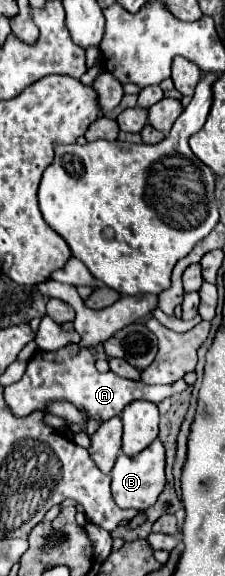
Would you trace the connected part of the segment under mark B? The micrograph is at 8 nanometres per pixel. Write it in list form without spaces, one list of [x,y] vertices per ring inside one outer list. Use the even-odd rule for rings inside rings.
[[[159,439],[135,457],[127,457],[127,455],[117,457],[117,463],[111,471],[111,495],[121,509],[145,511],[157,501],[159,493],[163,491],[163,485],[165,485],[165,449]]]

